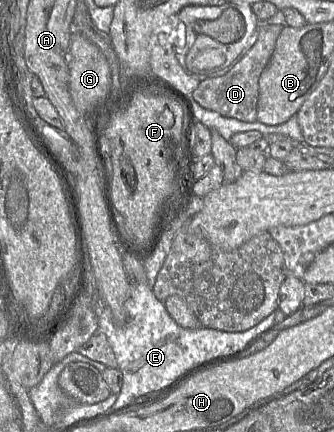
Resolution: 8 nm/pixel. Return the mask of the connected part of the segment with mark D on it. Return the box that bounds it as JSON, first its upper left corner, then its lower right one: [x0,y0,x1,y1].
[192,23,283,122]

